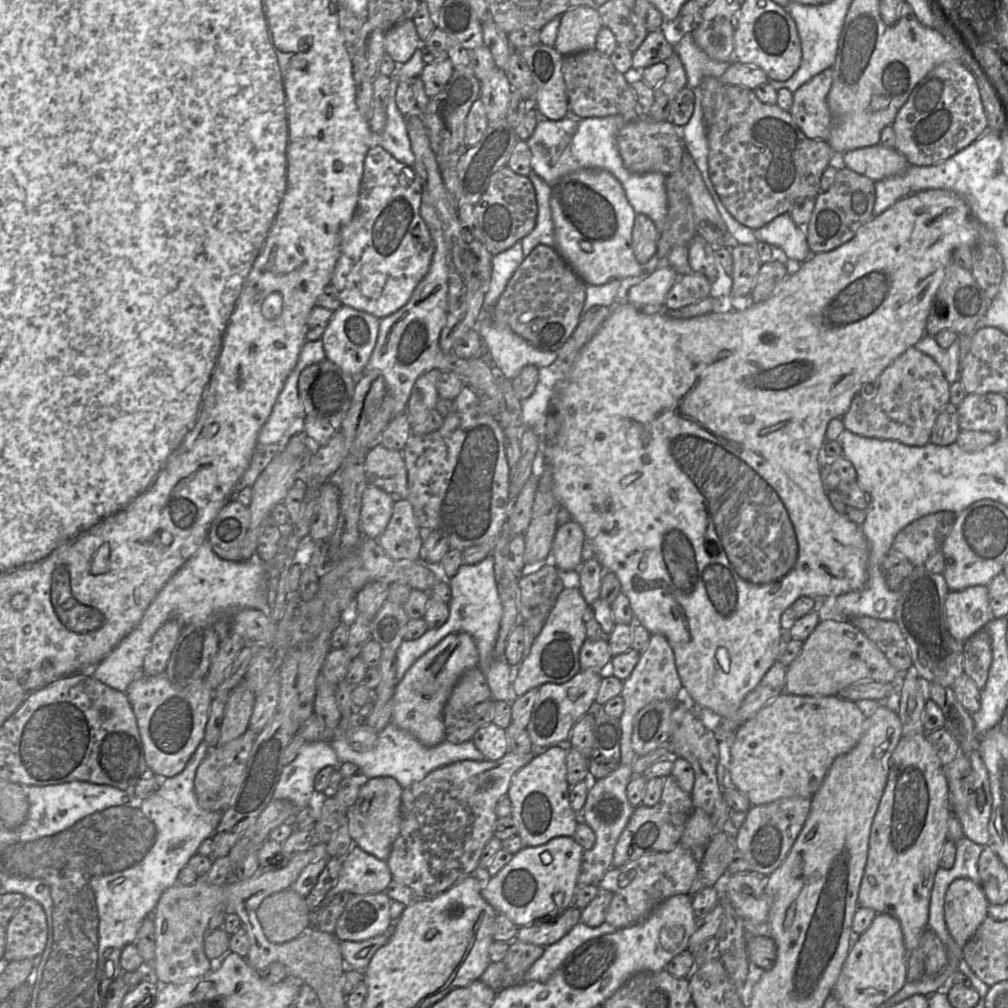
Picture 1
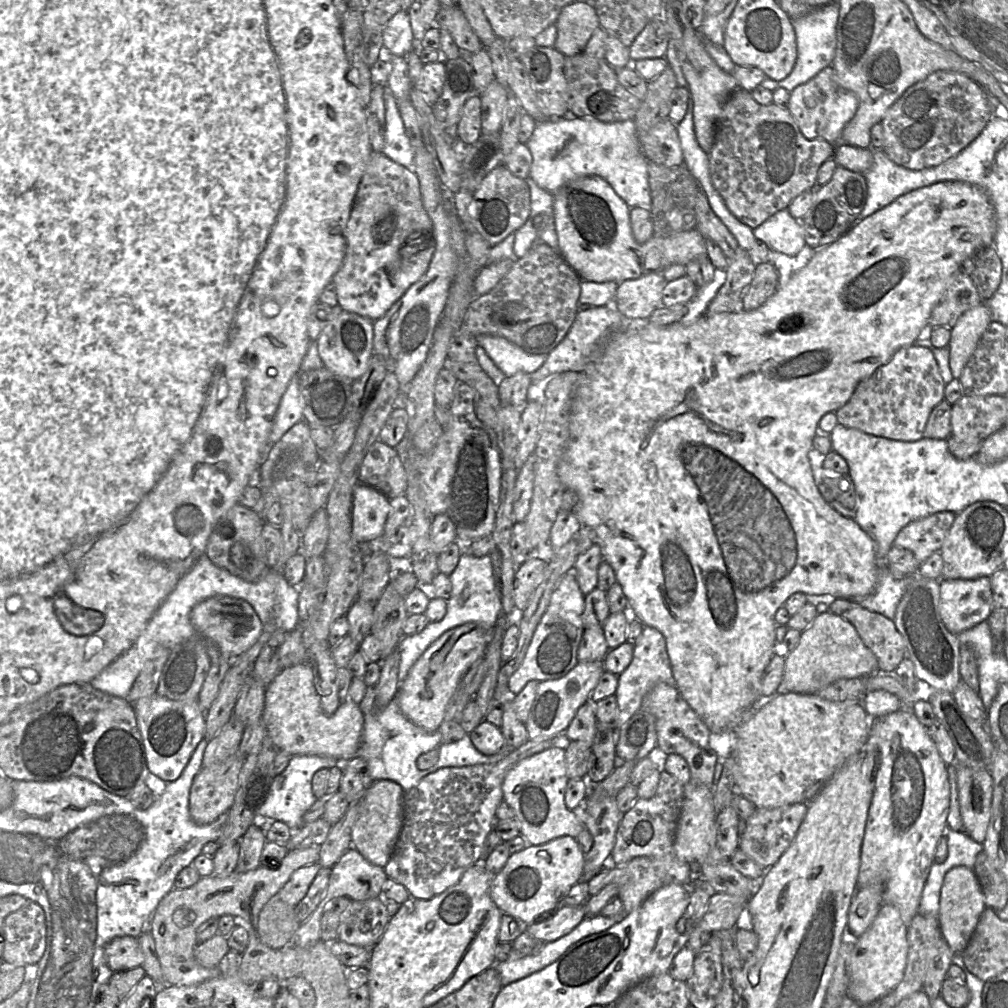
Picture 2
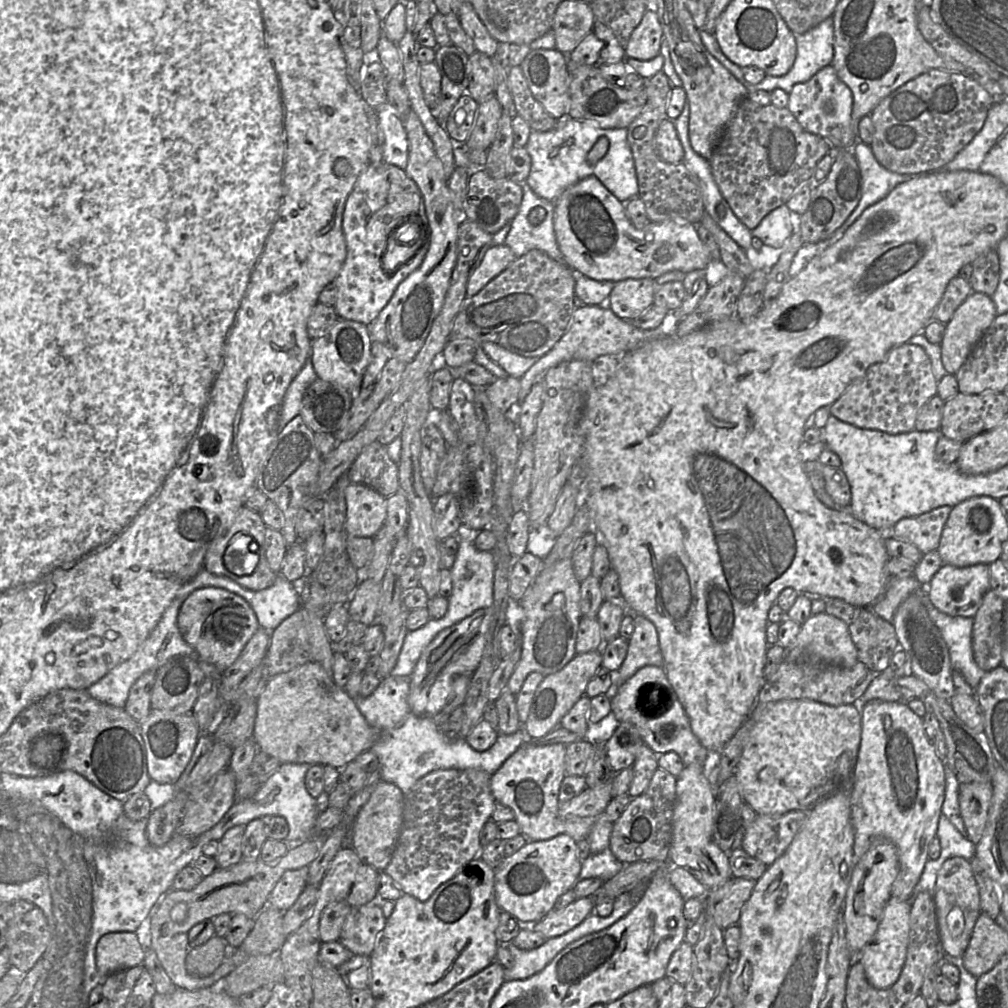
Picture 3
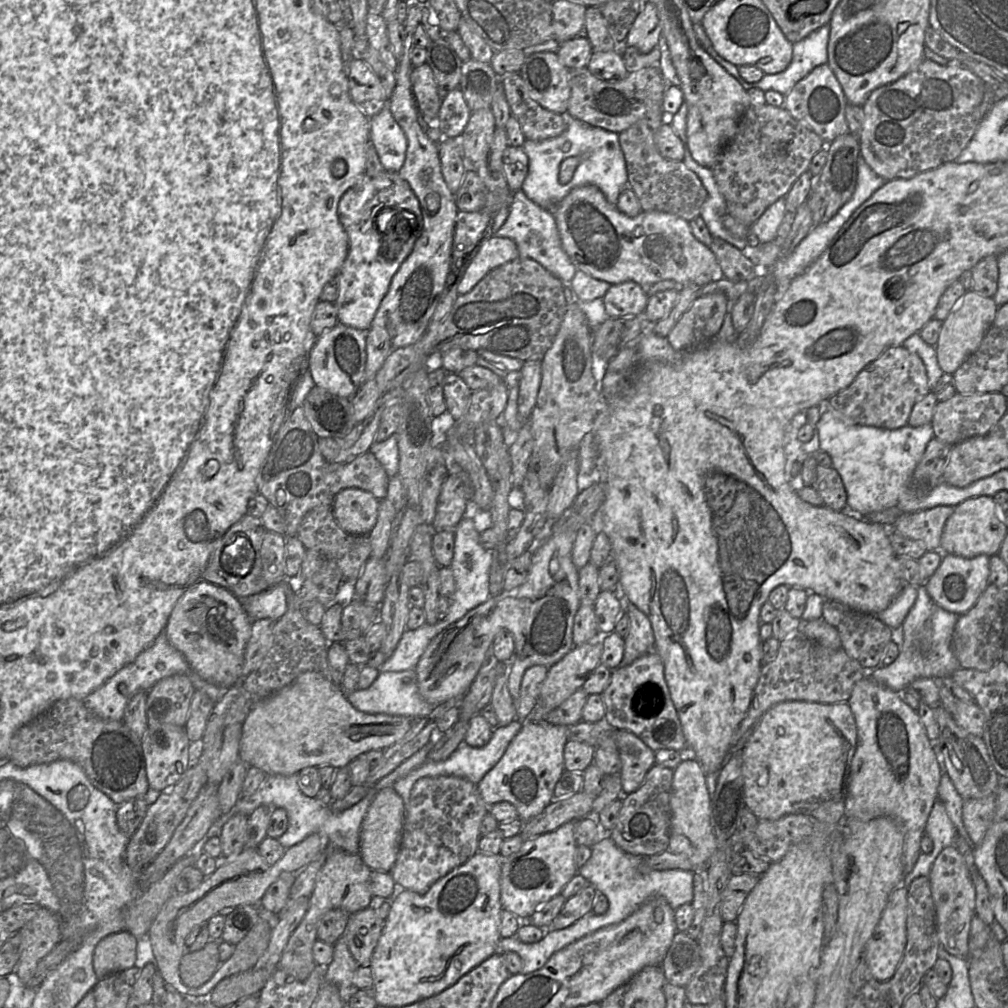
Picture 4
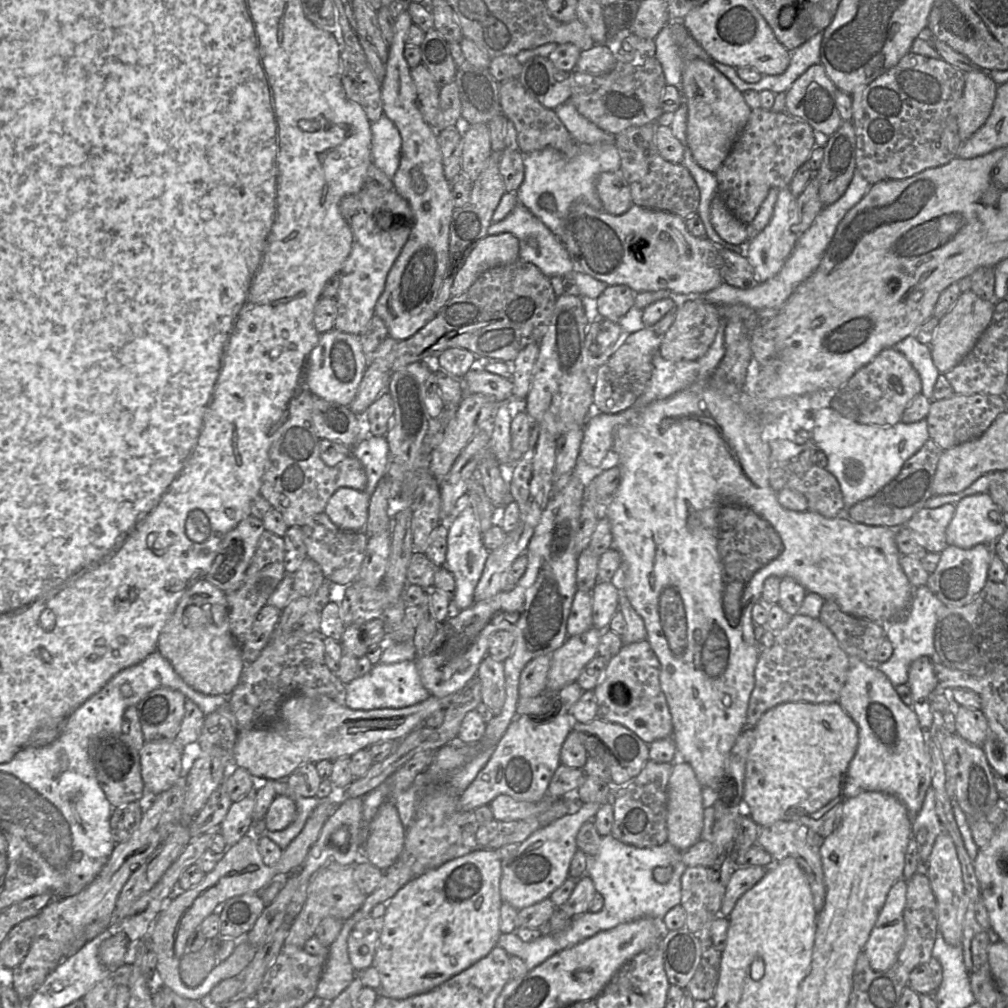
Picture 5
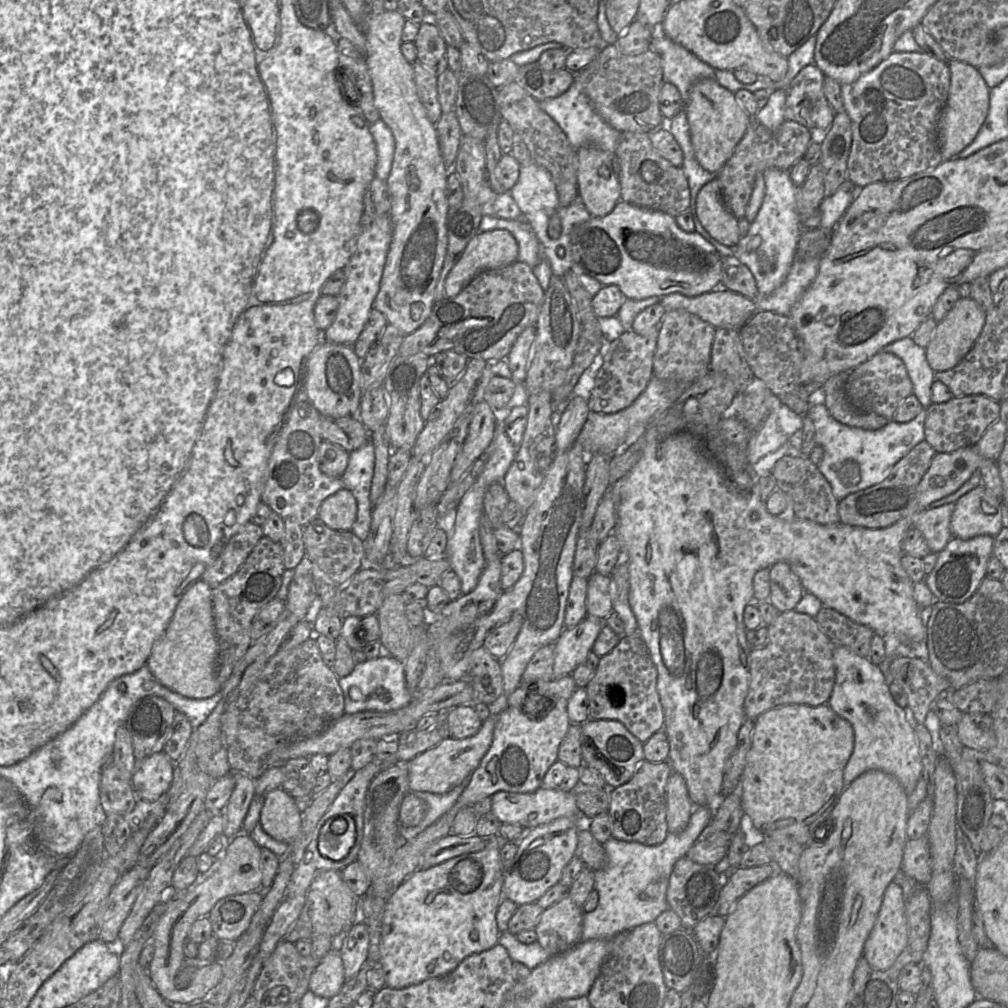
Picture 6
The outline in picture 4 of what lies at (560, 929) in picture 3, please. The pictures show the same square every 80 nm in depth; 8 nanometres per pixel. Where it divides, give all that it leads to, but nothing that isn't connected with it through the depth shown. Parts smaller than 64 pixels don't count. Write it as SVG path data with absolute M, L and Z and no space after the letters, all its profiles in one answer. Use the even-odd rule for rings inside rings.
M592 885L583 888L575 896L566 900L560 913L551 922L549 927L544 930L567 928L583 916L592 913L597 894L597 890Z

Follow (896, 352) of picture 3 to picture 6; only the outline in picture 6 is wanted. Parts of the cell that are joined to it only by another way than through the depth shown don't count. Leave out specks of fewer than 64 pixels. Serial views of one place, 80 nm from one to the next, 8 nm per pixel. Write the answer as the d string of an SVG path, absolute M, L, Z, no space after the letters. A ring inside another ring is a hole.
M878 352L846 374L845 392L854 409L892 420L899 404L913 393L913 384L904 362L898 356Z

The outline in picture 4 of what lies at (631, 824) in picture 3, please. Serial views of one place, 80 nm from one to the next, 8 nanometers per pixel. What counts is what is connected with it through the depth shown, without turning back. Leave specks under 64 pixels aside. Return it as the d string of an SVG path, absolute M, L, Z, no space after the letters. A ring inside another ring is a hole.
M654 764L641 786L634 792L623 794L622 807L610 838L624 852L649 857L668 851L671 826L670 794L673 781L670 768Z

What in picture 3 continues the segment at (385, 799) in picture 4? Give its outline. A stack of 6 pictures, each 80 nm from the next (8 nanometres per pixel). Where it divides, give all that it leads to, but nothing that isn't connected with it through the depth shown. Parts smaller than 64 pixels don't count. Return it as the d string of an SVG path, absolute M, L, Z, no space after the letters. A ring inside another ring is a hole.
M378 782L351 825L349 845L355 849L362 861L378 871L384 871L391 861L402 828L404 798L405 795L395 784Z

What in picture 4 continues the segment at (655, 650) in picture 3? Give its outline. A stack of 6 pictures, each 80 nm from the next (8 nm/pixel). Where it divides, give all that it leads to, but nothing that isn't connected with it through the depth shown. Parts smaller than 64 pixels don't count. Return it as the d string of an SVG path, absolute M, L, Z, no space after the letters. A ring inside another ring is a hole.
M625 603L629 617L629 633L624 638L625 650L621 665L629 665L641 656L654 651L655 637L647 616L630 603Z

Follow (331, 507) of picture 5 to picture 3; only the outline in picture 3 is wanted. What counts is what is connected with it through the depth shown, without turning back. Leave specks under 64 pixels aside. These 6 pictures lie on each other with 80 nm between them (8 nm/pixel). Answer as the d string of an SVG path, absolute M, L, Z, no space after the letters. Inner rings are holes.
M351 483L345 490L347 514L345 530L348 535L374 538L387 518L386 498L376 490Z

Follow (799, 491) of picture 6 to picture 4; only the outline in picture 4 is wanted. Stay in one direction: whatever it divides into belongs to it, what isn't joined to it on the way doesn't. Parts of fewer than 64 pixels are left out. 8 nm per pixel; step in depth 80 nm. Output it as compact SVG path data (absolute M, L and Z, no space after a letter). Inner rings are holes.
M818 465L817 478L811 487L818 492L824 506L834 511L847 510L847 492L842 478L833 467Z

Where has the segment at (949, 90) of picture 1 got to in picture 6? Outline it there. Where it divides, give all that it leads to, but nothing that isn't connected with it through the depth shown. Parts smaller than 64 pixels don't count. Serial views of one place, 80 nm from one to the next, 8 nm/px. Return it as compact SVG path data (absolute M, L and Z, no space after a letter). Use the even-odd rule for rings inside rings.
M892 52L855 82L842 84L843 105L852 127L848 180L855 187L893 182L942 163L938 119L946 104L949 88L948 62L924 52Z

